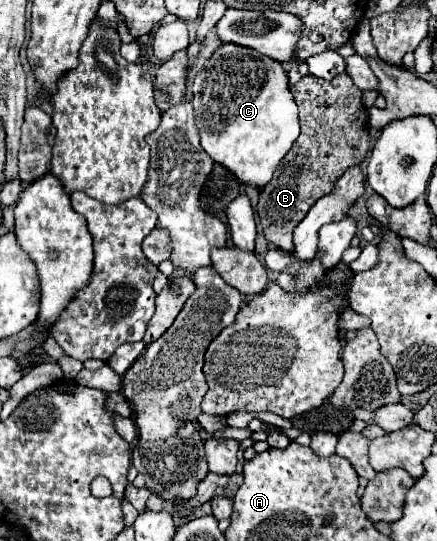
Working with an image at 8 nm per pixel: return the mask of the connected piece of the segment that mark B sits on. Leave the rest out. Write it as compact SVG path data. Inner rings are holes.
M344 72L334 80L322 80L308 74L290 90L300 108L302 132L288 156L280 162L280 168L276 168L276 176L260 190L256 206L264 236L286 254L294 252L294 228L310 206L332 190L334 180L340 178L340 172L344 172L356 156L366 156L370 150L368 112L362 104L362 90L354 86L352 78Z

